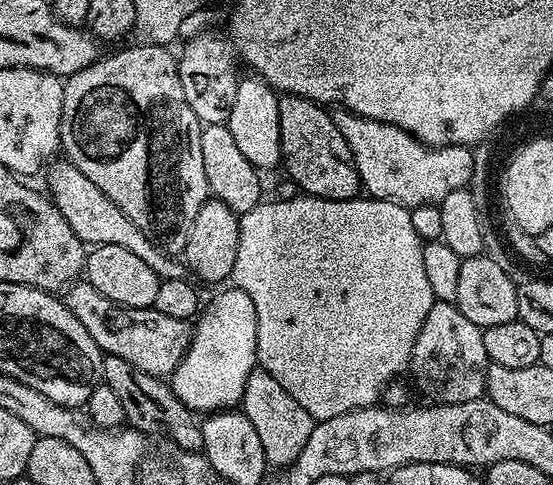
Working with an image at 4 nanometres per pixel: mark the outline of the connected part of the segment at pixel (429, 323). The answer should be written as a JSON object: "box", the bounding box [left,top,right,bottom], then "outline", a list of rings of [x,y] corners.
{"box":[409,300,487,406],"outline":[[[438,300],[429,308],[429,316],[425,316],[425,324],[421,324],[421,332],[417,332],[417,340],[413,344],[409,375],[415,381],[415,386],[424,394],[424,399],[435,404],[448,406],[449,404],[465,404],[469,400],[484,397],[487,385],[487,353],[483,330],[467,319],[454,302],[440,302]]]}

